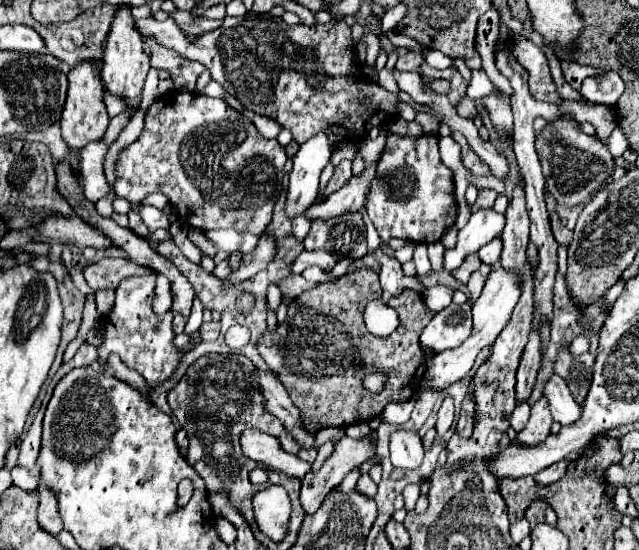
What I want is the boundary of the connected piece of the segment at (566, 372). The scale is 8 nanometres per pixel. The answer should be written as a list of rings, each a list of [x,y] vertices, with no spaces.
[[[562,347],[556,363],[554,363],[554,373],[560,375],[568,389],[572,391],[574,399],[578,403],[584,401],[590,383],[592,383],[592,365],[594,365],[594,355],[592,353],[582,353],[582,355],[572,355],[568,347]]]

